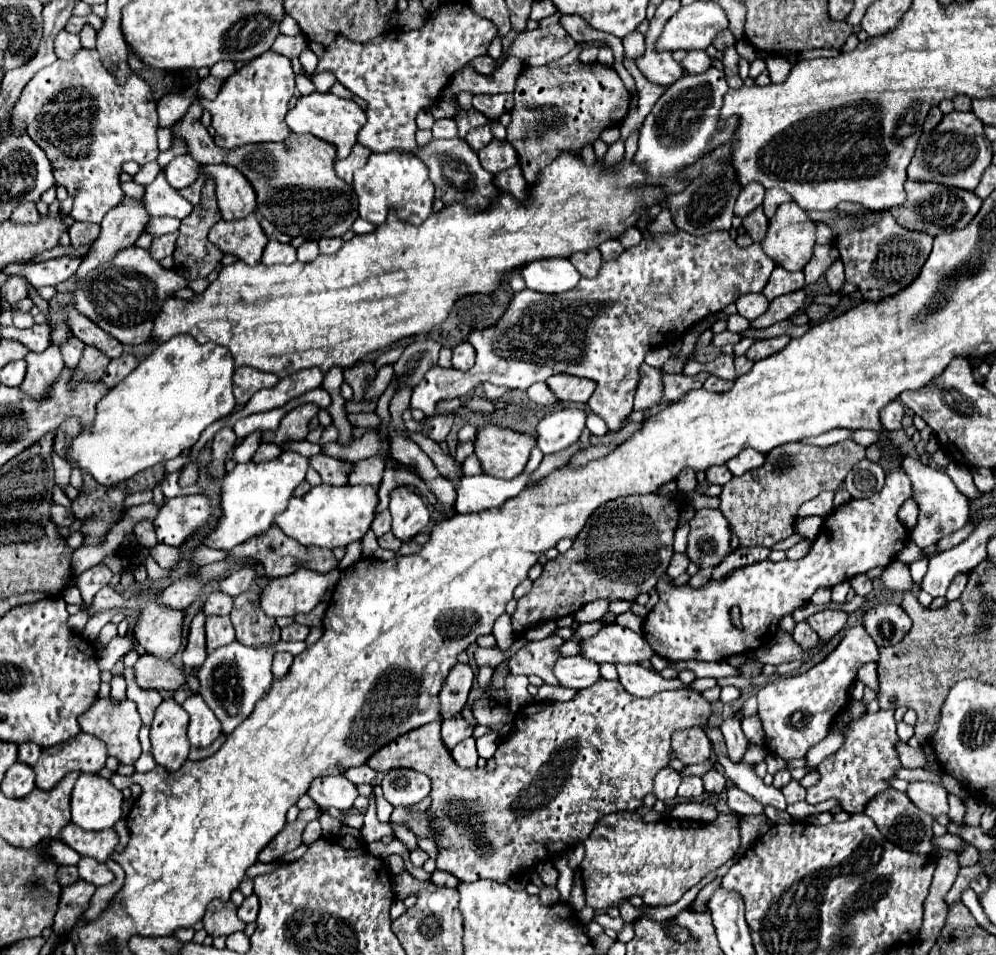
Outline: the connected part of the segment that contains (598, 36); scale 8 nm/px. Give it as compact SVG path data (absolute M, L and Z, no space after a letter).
M562 15L560 17L560 25L572 35L572 39L574 41L590 41L590 43L598 43L598 41L602 41L602 43L608 43L608 39L610 39L610 35L608 33L602 33L602 31L596 31L596 29L592 29L586 21L582 21L582 19L578 19L578 15Z

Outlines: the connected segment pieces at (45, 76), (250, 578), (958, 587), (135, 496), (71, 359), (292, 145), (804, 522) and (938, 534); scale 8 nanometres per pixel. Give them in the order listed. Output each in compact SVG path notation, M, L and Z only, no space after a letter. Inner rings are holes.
M80 49L74 59L56 59L50 67L38 71L34 79L28 81L14 105L14 123L18 123L18 127L26 123L28 135L48 155L56 185L64 185L74 197L74 207L70 213L76 221L100 223L102 217L124 199L120 189L122 165L126 161L144 165L154 161L160 153L156 143L158 113L156 103L150 103L150 85L142 83L138 75L128 75L126 83L118 85L118 79L114 79L114 75L102 67L96 49Z
M242 567L238 571L232 571L228 577L224 577L220 581L220 591L230 595L230 597L236 597L240 593L244 593L246 589L250 589L256 581L256 571L254 567Z
M965 573L958 574L953 579L945 595L947 601L950 602L960 597L960 595L966 588L967 583L968 583L968 574Z
M143 491L143 492L136 492L126 496L124 500L124 508L128 510L132 506L137 506L140 504L144 504L150 502L153 498L153 494L151 491Z
M70 335L70 339L66 339L66 343L62 343L60 351L64 355L66 367L76 367L78 365L78 361L82 357L82 349L84 349L84 343L76 335Z
M192 105L188 113L174 125L174 137L186 139L188 153L200 165L222 161L236 167L256 191L256 213L274 223L280 233L290 237L302 235L306 239L322 239L338 237L352 227L358 217L358 197L354 189L334 173L334 145L314 139L314 135L290 133L282 143L250 143L246 147L236 147L234 151L222 151L216 147L214 137L202 127L198 119L200 115L202 109Z
M808 517L808 519L800 519L796 525L794 525L794 533L800 535L802 539L812 539L818 535L822 527L822 519L820 517Z
M904 457L902 467L906 469L906 473L910 475L912 481L912 497L916 499L918 507L920 507L920 517L914 531L914 543L922 549L934 545L936 541L940 541L944 535L950 535L954 531L958 531L960 527L964 527L968 523L970 517L970 507L968 507L968 497L964 497L956 485L952 483L952 479L936 469L936 467L928 467L922 465L920 461L912 459L912 457ZM924 473L924 475L922 475Z

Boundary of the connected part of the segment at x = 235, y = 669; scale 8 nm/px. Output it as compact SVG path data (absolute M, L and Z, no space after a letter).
M238 641L228 643L226 647L218 647L208 653L204 665L198 669L196 677L200 679L200 695L206 705L214 711L214 715L222 723L222 731L230 735L236 725L240 725L254 709L256 701L268 691L272 683L272 657L278 651L284 651L286 643L278 641L270 647L246 647Z

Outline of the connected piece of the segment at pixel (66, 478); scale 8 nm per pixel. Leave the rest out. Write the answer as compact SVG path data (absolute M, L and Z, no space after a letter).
M56 453L52 457L54 461L54 469L56 469L56 483L60 489L66 489L66 485L70 485L70 465L66 459L60 459Z

